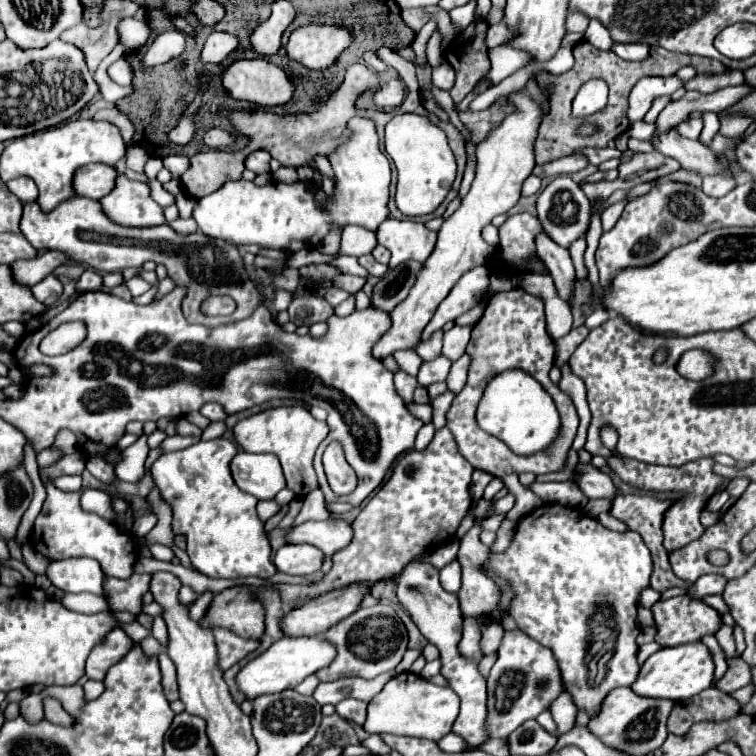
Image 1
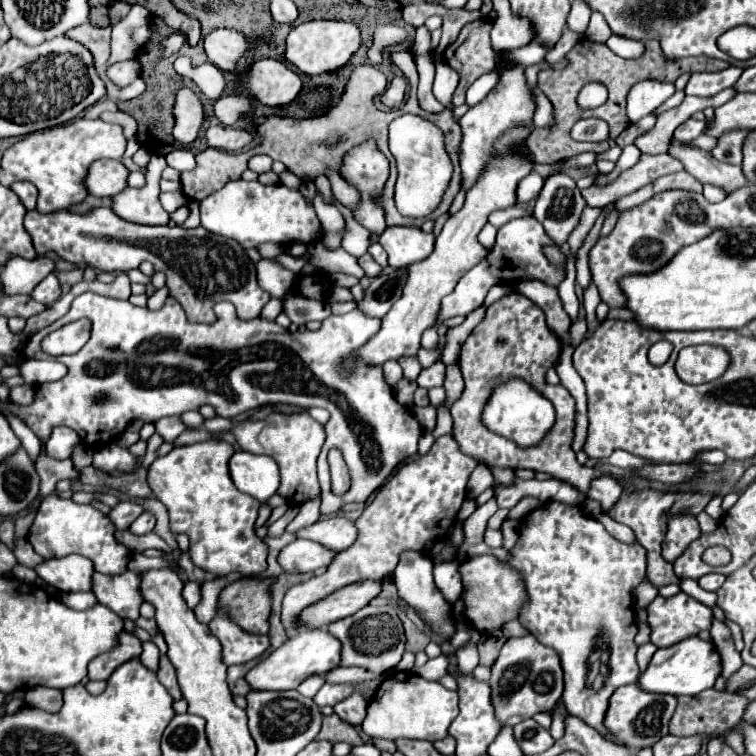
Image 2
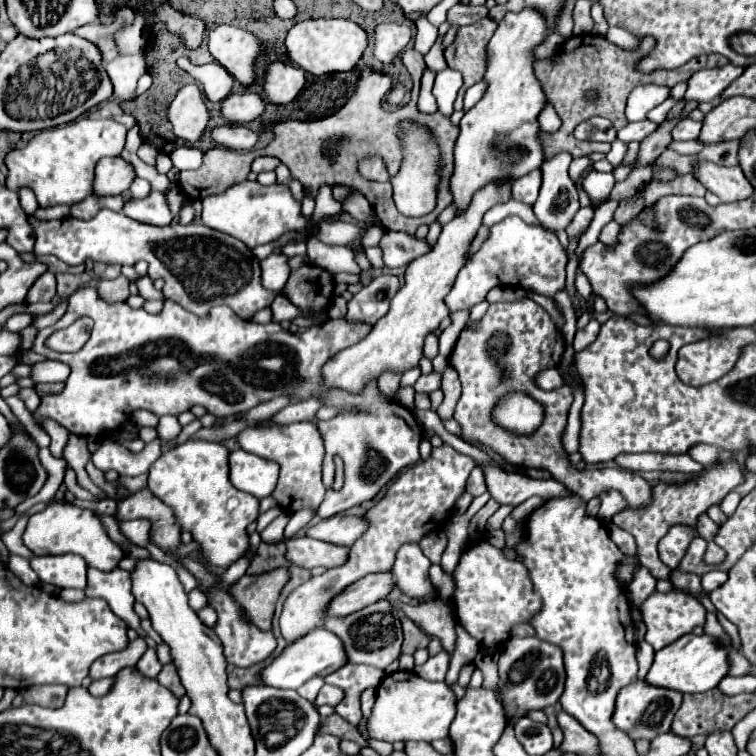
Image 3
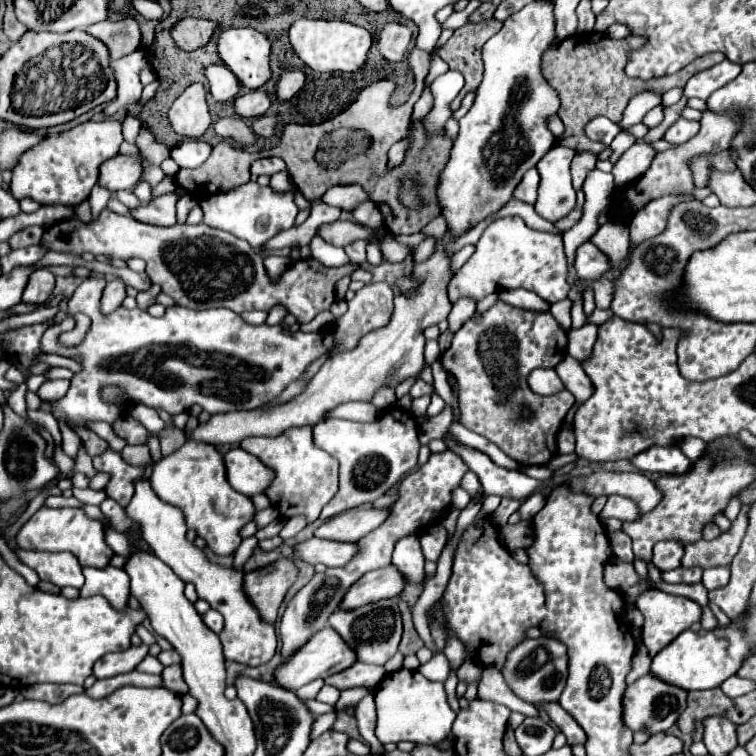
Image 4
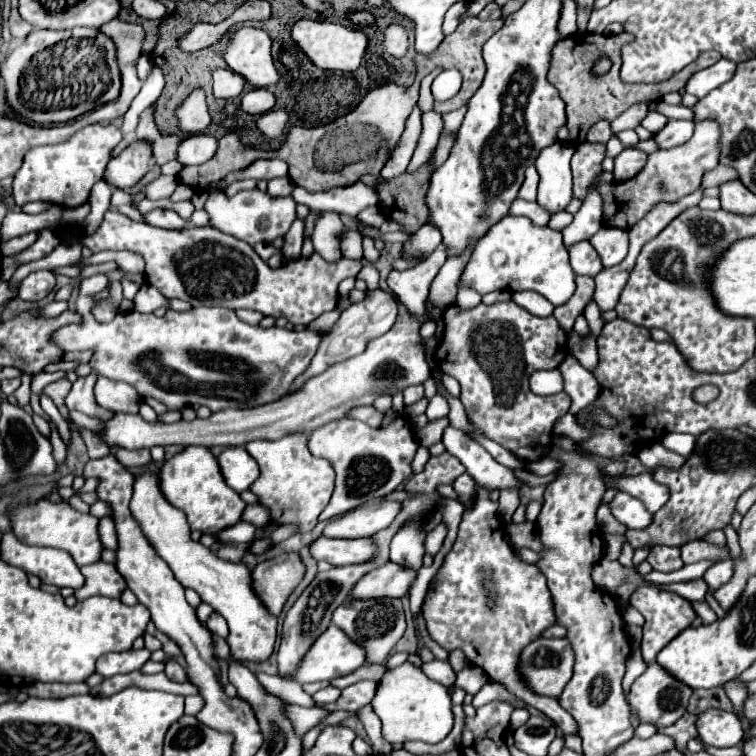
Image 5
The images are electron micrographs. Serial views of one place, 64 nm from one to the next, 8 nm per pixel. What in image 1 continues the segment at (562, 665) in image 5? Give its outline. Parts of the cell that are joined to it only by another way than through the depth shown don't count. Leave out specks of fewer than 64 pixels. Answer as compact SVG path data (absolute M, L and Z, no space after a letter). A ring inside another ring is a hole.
M520 630L504 634L498 660L488 676L488 740L506 740L522 722L536 718L560 694L560 670L554 654Z

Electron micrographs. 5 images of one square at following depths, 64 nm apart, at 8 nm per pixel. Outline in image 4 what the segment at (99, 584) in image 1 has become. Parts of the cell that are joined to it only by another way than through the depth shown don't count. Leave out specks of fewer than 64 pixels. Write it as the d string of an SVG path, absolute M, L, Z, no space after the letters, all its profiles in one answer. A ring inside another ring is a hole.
M18 550L20 560L38 572L40 580L52 582L60 588L84 586L84 574L80 562L76 562L74 554L68 552L30 552L30 550Z

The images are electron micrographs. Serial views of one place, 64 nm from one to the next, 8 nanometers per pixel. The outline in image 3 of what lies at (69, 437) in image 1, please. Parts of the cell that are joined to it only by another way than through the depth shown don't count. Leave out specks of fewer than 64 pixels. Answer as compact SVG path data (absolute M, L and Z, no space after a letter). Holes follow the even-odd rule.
M42 418L42 427L50 436L49 449L51 453L57 458L62 458L63 449L71 432L50 418Z

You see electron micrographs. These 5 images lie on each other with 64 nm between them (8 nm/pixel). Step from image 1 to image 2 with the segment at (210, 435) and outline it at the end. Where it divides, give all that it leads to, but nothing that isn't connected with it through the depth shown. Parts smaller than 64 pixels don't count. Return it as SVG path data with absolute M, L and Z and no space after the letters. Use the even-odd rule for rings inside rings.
M272 412L264 420L246 420L236 426L233 425L233 428L232 425L229 419L221 416L206 419L204 422L204 427L213 434L232 432L240 448L246 452L262 454L262 444L264 444L264 454L274 454L276 462L280 464L282 484L278 488L278 494L282 494L292 506L300 506L302 502L320 494L320 486L316 478L316 458L320 454L326 434L324 434L324 426L312 420L308 412L294 412L294 414ZM270 440L274 442L274 450L270 448ZM266 442L268 442L268 450L266 450Z

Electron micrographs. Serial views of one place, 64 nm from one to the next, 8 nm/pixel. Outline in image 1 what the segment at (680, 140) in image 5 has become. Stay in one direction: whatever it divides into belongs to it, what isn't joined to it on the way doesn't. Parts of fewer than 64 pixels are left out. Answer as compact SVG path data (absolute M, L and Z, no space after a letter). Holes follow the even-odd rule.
M688 118L688 120L684 120L684 122L678 126L678 132L680 132L684 138L698 140L698 136L700 136L700 132L702 132L702 118Z

